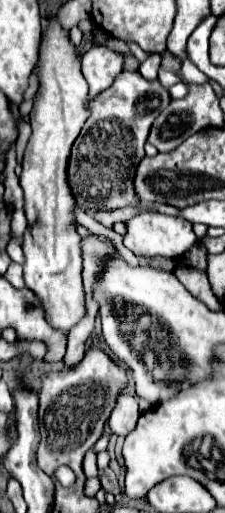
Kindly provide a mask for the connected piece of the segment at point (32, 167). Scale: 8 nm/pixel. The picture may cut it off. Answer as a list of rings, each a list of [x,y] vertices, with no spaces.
[[[56,17],[50,19],[50,27],[44,35],[38,61],[40,91],[30,113],[32,135],[24,153],[20,185],[24,189],[28,229],[24,233],[22,249],[26,255],[24,279],[26,287],[34,291],[40,301],[46,321],[58,331],[70,331],[86,315],[84,289],[82,289],[82,257],[80,257],[80,235],[74,225],[72,211],[76,209],[74,197],[66,183],[66,167],[70,147],[78,137],[84,121],[88,119],[88,85],[80,73],[78,51],[68,41]]]

